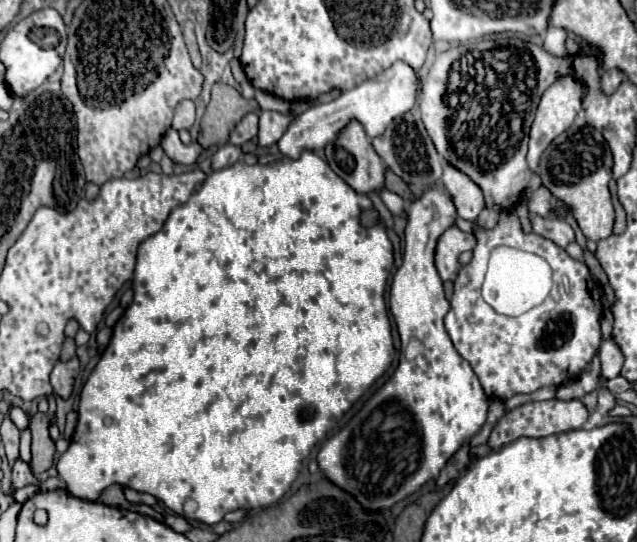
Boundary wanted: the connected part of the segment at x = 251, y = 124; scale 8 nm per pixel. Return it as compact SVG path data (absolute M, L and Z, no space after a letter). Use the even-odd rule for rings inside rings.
M255 112L247 114L247 116L235 126L235 130L231 132L229 142L231 142L231 144L237 144L237 146L243 146L247 140L255 138L255 134L257 134L257 122L259 122L259 114L255 114Z

